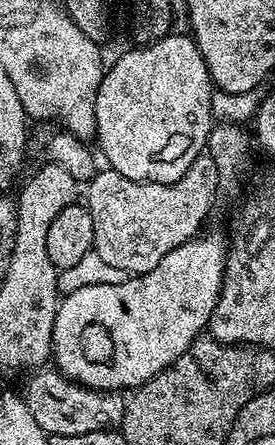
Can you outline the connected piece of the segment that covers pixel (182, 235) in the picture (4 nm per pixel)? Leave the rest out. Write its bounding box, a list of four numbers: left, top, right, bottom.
[84,154,220,274]

